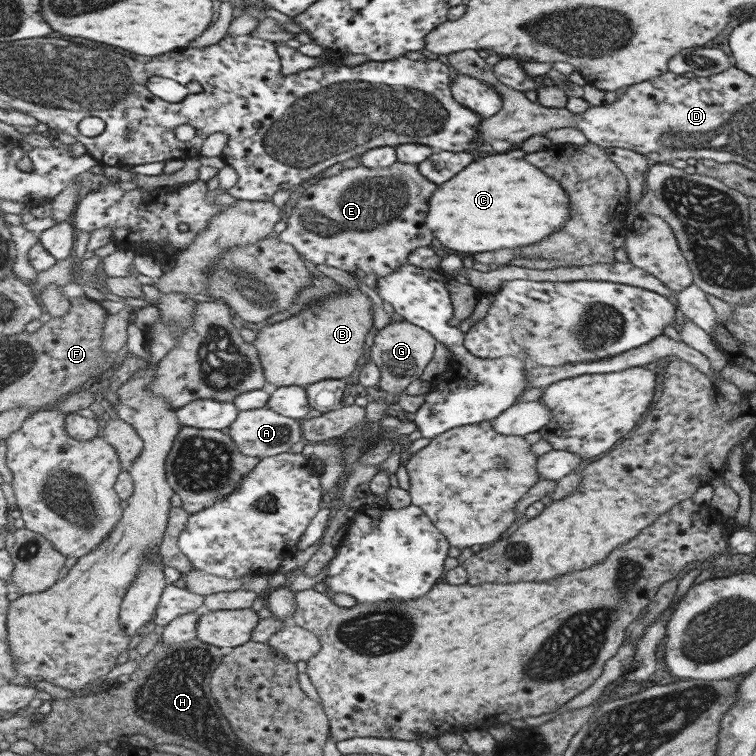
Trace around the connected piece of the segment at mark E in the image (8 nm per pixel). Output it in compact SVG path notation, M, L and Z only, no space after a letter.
M398 161L387 169L369 169L361 164L356 168L343 170L336 176L322 178L315 184L307 187L304 191L300 191L296 197L297 204L291 211L285 230L279 234L279 239L287 244L292 244L299 250L300 254L303 255L305 261L310 260L314 265L322 264L335 267L336 269L340 269L349 274L354 274L357 270L360 270L367 275L375 274L378 278L384 278L389 274L393 274L394 271L396 272L397 268L409 264L410 256L411 254L414 254L415 250L429 246L429 244L435 240L435 232L429 227L427 217L429 215L429 208L431 208L431 206L429 206L431 196L435 194L437 188L439 188L437 183L428 180L415 164L401 163Z

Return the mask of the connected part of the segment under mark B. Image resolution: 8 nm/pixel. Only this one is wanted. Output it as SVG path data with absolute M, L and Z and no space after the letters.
M347 289L347 291L323 299L312 301L303 310L290 318L266 325L258 332L254 345L259 349L259 357L263 363L263 371L268 384L272 389L288 386L309 386L325 379L344 379L353 374L359 362L365 356L365 338L371 334L375 326L373 318L373 304L371 298L360 289Z

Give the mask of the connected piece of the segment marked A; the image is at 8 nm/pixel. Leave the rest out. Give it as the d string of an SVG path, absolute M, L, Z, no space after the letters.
M267 407L240 412L237 421L230 426L228 434L239 445L241 452L262 459L289 452L293 444L305 440L301 421L282 416Z

